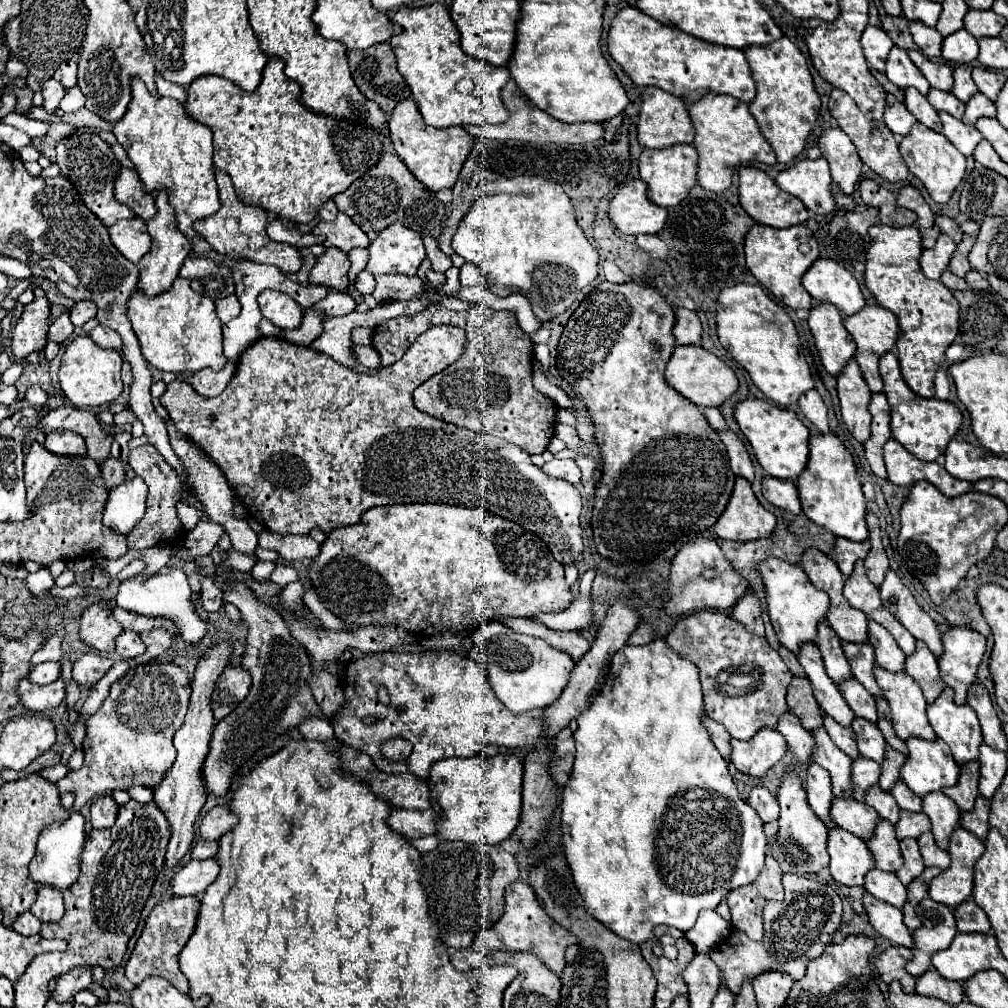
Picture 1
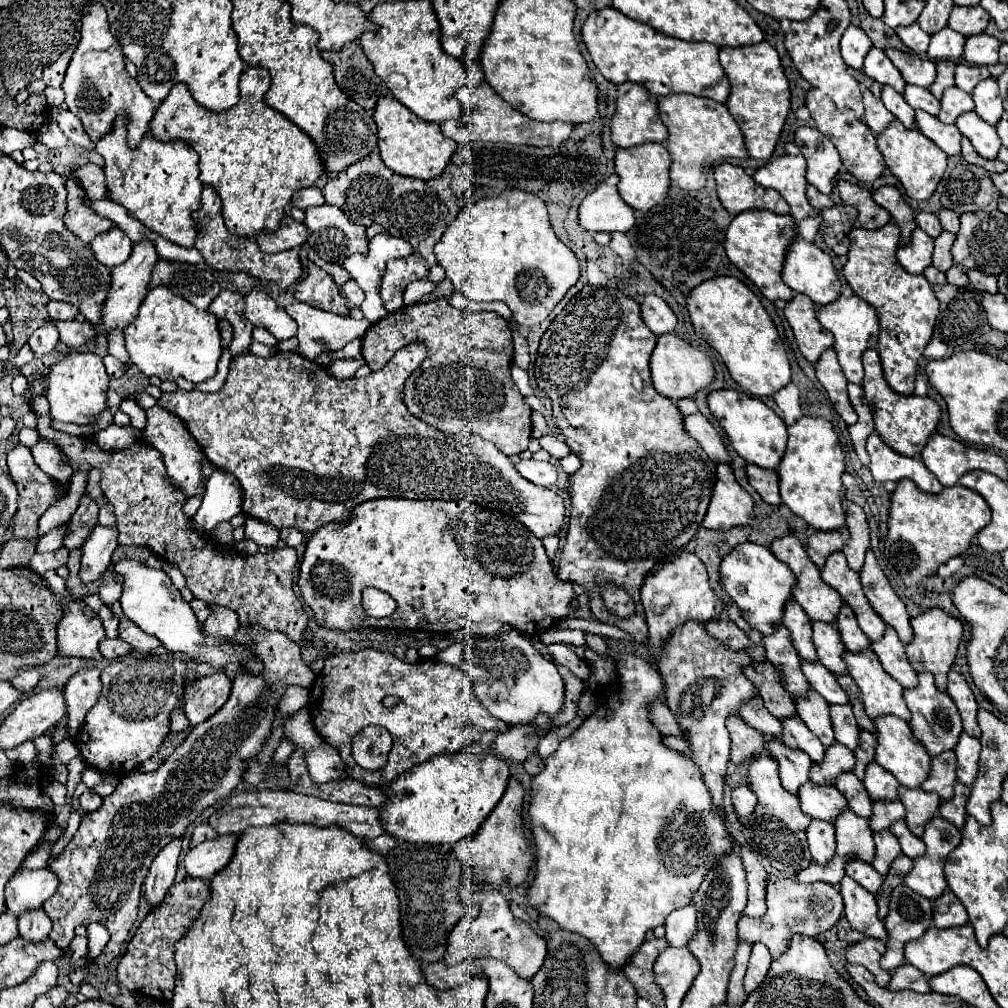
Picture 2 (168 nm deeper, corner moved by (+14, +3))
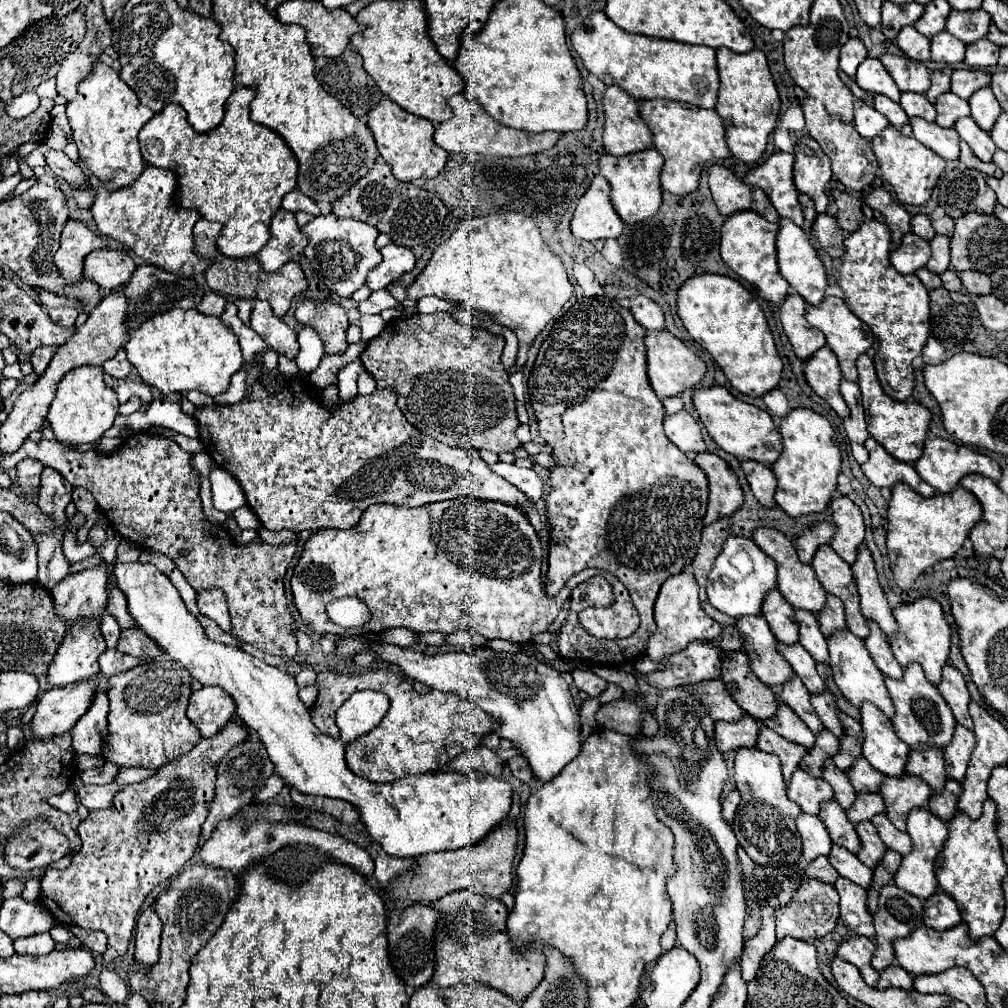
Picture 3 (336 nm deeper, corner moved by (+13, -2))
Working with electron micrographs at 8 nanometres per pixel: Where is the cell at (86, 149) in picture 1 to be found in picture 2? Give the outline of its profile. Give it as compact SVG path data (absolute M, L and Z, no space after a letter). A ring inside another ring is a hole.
M70 175L68 183L68 211L64 215L64 225L82 241L82 243L90 243L96 235L106 233L112 229L112 223L108 223L108 219L100 219L100 215L96 215L90 207L86 207L82 203L84 199L84 191L82 187L76 183L76 179Z

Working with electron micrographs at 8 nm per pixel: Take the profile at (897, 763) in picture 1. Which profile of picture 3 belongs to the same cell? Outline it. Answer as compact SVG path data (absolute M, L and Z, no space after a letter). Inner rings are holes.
M839 712L839 714L841 714L839 718L845 726L845 736L839 740L841 748L835 754L833 762L835 762L837 768L847 772L847 768L853 766L857 758L861 758L861 740L865 740L865 738L863 738L863 732L861 732L861 724L857 720L853 720L851 716L847 716L843 712Z

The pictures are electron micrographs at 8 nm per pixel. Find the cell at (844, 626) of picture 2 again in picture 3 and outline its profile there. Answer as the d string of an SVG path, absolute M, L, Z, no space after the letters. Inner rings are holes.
M829 594L825 610L819 612L817 618L819 618L821 632L823 632L825 636L831 636L833 632L839 632L839 630L845 630L845 628L847 628L845 608L843 608L843 602L841 602L837 596L831 596L831 594Z

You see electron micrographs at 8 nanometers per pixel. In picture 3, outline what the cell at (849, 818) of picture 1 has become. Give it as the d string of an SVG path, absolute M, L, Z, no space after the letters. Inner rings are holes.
M797 768L791 782L787 784L787 796L797 802L805 814L817 814L821 804L833 800L833 790L829 784L825 784L825 780L813 778Z

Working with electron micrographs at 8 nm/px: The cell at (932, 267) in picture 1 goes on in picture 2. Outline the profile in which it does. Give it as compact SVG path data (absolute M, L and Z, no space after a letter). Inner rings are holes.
M916 227L916 231L912 231L912 241L906 247L900 247L896 251L896 257L898 257L898 263L908 273L918 275L930 265L932 251L934 251L934 239Z

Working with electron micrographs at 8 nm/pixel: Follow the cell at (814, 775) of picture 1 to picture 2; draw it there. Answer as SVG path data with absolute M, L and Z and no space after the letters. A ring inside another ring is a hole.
M778 737L770 739L766 743L770 755L778 761L778 773L780 773L780 781L784 785L784 789L788 789L790 793L796 793L798 787L802 783L808 781L808 771L812 765L812 759L798 749L786 747Z

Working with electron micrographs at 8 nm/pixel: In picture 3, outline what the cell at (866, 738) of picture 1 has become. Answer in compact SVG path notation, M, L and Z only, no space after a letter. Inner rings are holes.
M825 690L823 694L811 696L811 704L815 708L815 712L819 714L821 722L825 724L825 728L829 728L837 738L841 738L841 722L837 716L837 700L833 700L833 694L829 690Z

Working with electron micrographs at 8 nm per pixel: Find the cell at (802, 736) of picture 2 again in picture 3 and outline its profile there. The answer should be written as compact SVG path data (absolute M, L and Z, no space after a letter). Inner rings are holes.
M779 700L777 714L773 718L765 720L765 726L775 730L779 736L783 736L787 740L793 740L795 744L801 744L807 750L813 748L813 744L815 744L815 734L781 700Z

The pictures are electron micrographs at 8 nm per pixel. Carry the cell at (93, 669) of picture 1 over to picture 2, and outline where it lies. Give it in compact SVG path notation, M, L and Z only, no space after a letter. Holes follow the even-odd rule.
M82 669L74 677L70 677L68 685L64 687L64 697L68 703L68 731L72 737L78 735L80 727L84 725L86 713L100 697L100 691L100 669Z

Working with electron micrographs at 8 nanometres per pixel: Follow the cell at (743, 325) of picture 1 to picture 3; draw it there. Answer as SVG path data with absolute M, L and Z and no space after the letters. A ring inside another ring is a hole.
M719 274L693 276L677 294L677 314L693 340L715 358L735 390L747 396L765 396L779 386L783 362L773 334L757 300L737 280Z

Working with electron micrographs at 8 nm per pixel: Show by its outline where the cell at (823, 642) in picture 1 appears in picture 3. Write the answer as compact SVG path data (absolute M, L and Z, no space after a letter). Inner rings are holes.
M775 588L771 590L763 600L763 616L771 626L771 632L779 642L795 644L799 642L797 636L797 618L793 616L795 608L781 596L781 592Z

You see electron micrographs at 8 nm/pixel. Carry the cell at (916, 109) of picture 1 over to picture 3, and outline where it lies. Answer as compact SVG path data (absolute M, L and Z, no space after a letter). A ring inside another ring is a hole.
M877 94L877 96L875 96L875 110L877 110L877 112L881 112L883 116L887 116L887 120L891 122L891 126L899 128L905 136L907 136L907 134L911 134L909 116L905 114L905 110L903 110L897 102L889 100L889 98L887 98L887 96L883 96L883 94Z

